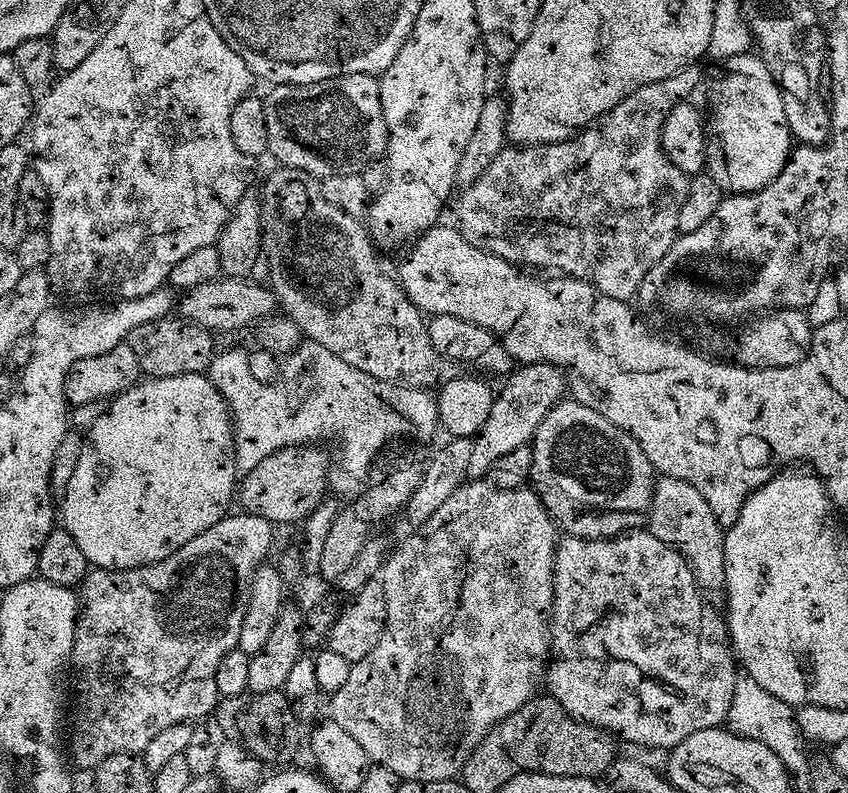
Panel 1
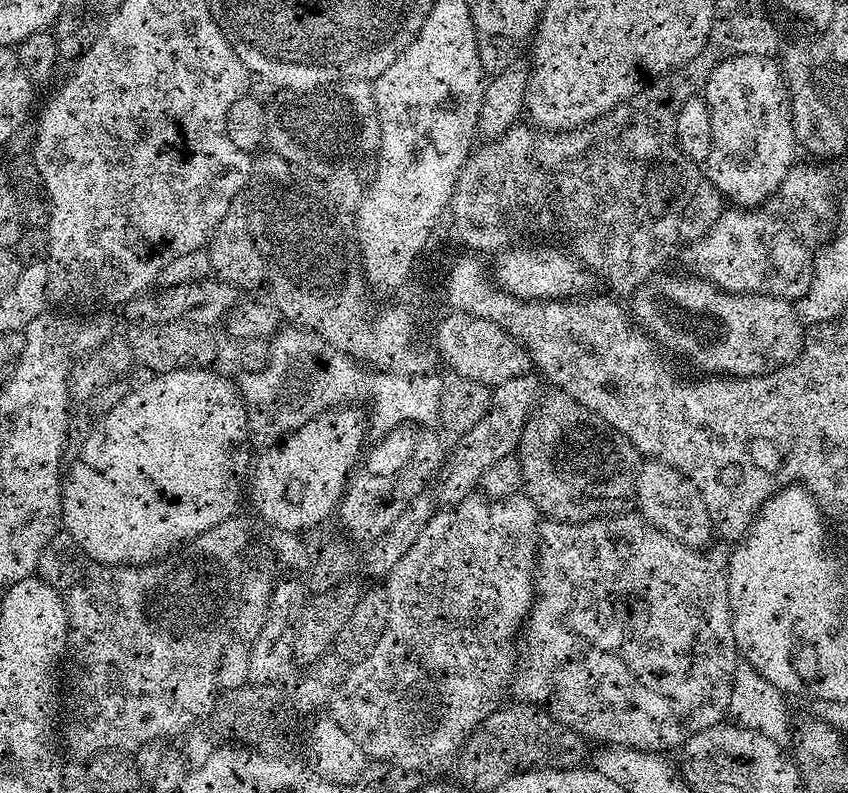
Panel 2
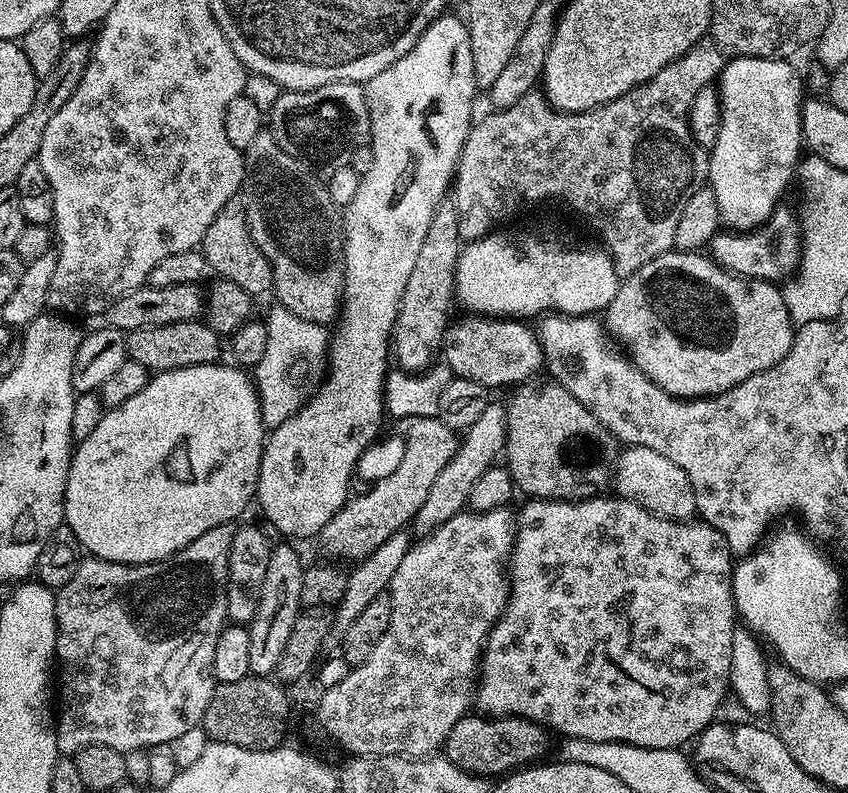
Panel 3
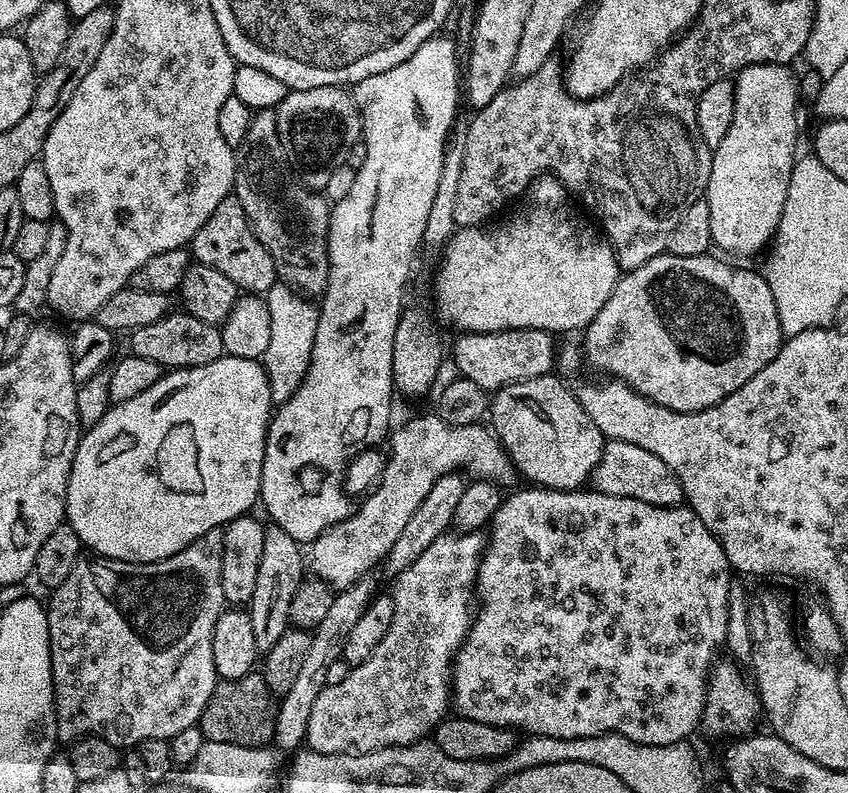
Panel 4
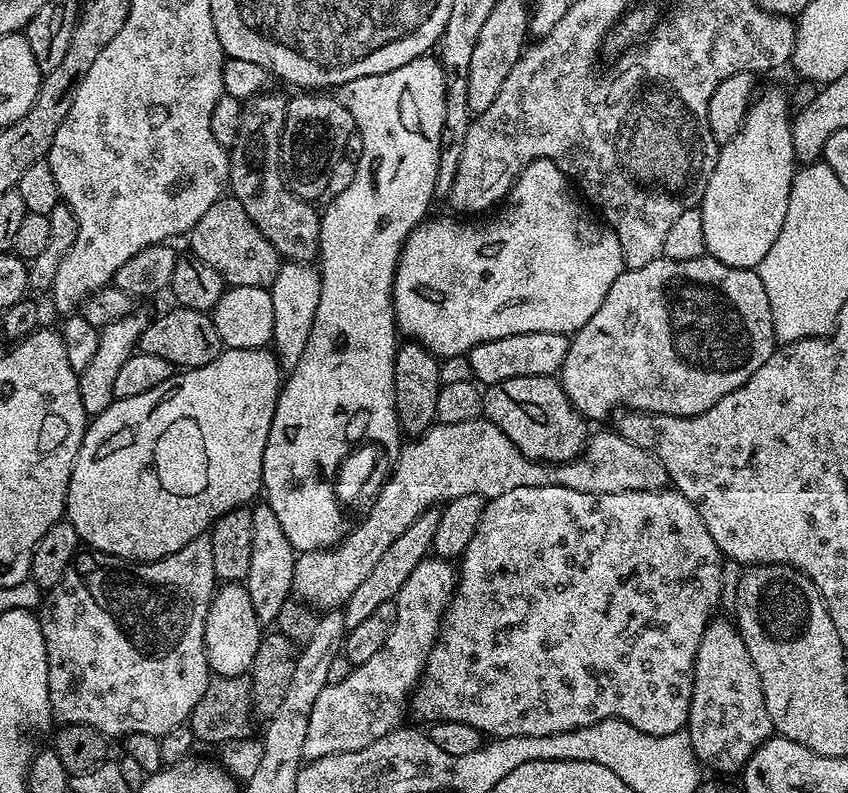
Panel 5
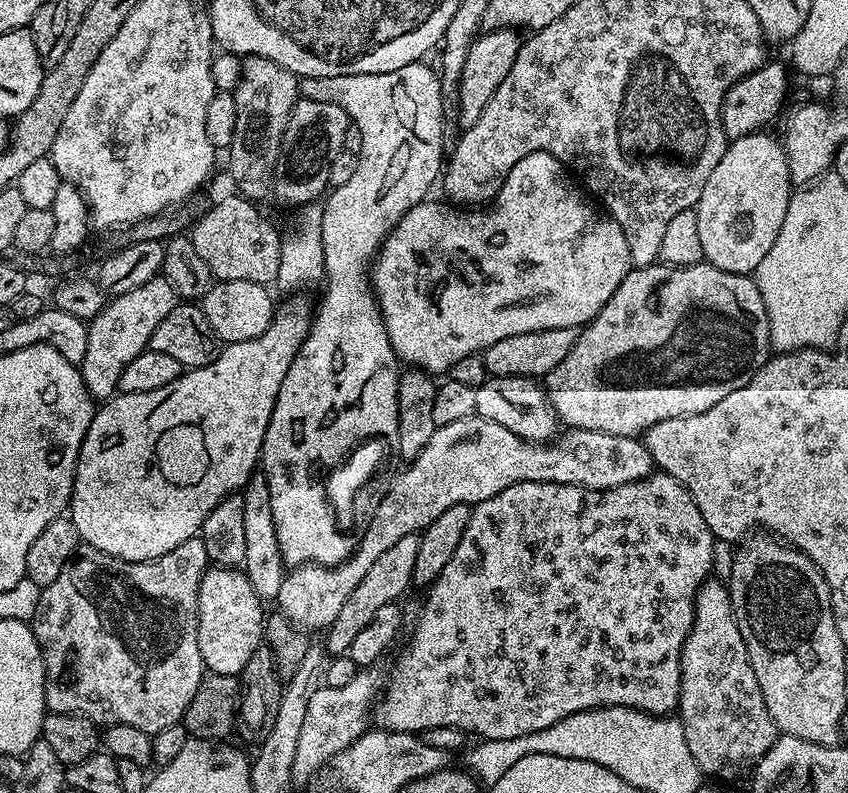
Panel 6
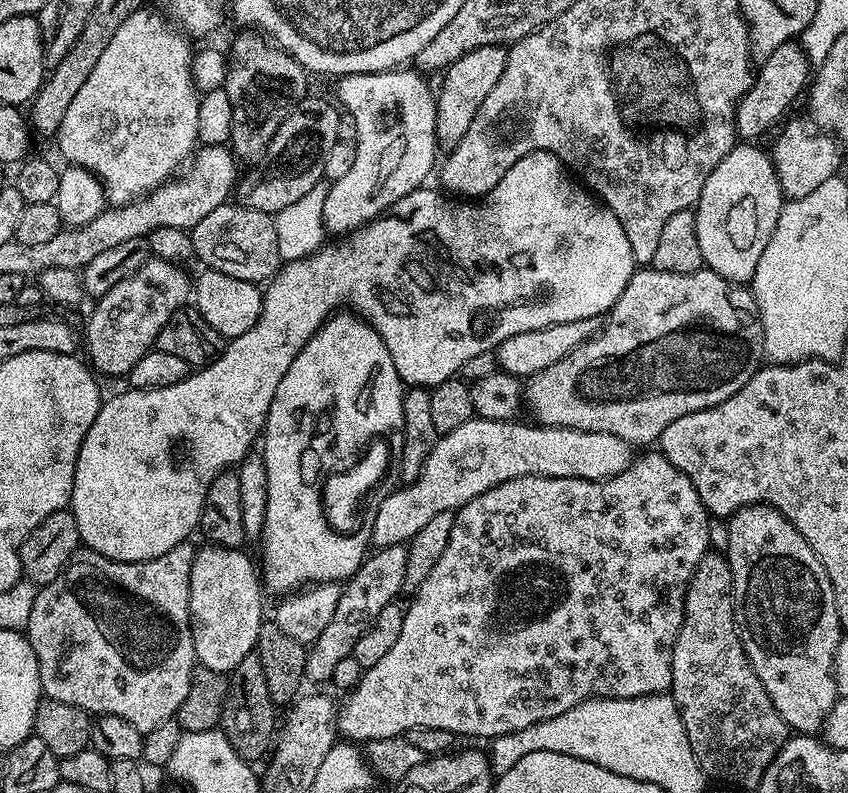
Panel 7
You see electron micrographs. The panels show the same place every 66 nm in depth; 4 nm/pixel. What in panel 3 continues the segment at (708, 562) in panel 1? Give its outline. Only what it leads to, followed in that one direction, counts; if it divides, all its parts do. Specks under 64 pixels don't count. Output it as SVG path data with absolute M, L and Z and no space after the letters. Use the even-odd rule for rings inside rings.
M628 446L619 453L614 492L620 499L634 502L642 506L642 510L650 510L650 514L658 518L688 522L697 515L694 486L690 486L686 470L682 470L682 466L674 466L674 462L666 458L666 454L646 450L646 446Z

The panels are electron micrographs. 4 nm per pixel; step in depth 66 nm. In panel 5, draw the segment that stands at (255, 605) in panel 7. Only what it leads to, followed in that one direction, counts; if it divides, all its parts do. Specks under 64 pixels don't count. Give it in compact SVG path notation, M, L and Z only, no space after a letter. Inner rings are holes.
M240 582L221 583L212 595L210 610L206 614L204 645L209 669L218 676L245 675L251 669L254 654L258 654L261 635L262 626L258 614L254 614L247 587Z

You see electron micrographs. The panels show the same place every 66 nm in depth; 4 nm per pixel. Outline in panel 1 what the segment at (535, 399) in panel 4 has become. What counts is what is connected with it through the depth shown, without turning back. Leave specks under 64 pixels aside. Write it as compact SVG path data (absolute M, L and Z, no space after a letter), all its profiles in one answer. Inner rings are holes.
M571 398L560 400L548 411L546 418L542 418L530 447L531 487L540 495L544 509L561 533L587 540L609 540L611 536L639 529L645 523L652 508L657 473L636 439L614 426L614 422L602 418L598 410L590 410L590 406L582 406L582 402Z

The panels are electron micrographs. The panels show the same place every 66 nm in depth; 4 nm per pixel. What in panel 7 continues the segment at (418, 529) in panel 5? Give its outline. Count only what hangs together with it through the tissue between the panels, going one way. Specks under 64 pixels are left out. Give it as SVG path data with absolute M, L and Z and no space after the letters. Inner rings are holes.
M395 544L385 548L376 548L372 553L365 555L364 563L353 576L348 577L346 583L341 587L338 607L334 609L334 614L330 617L326 630L318 634L318 638L308 648L306 658L305 677L309 681L320 684L331 681L334 674L334 666L342 662L352 654L354 642L366 634L368 627L378 618L382 611L382 606L393 603L401 595L402 582L406 576L406 558L408 557L407 544Z

